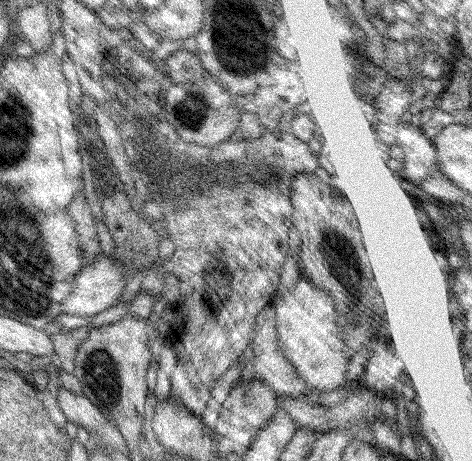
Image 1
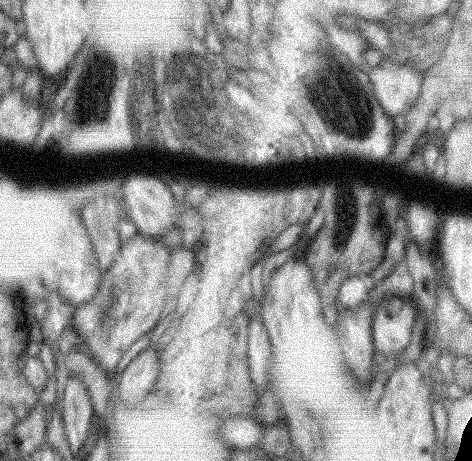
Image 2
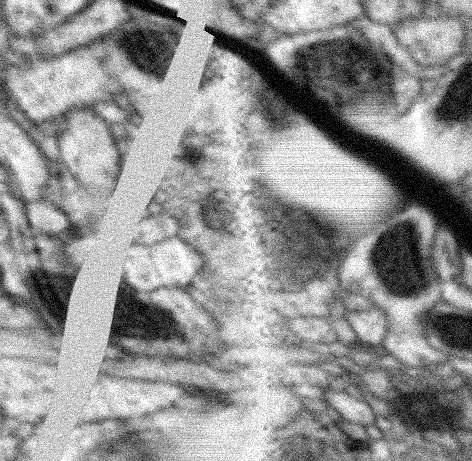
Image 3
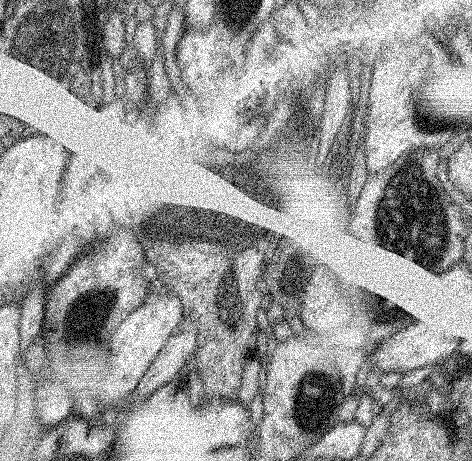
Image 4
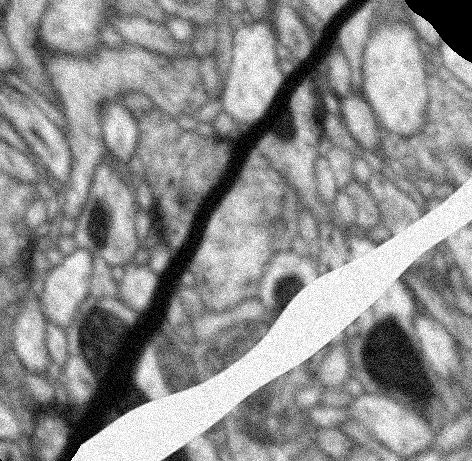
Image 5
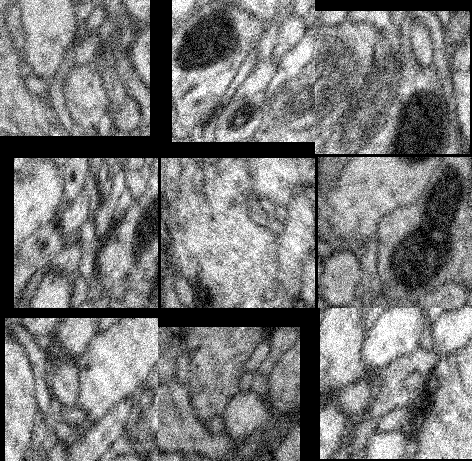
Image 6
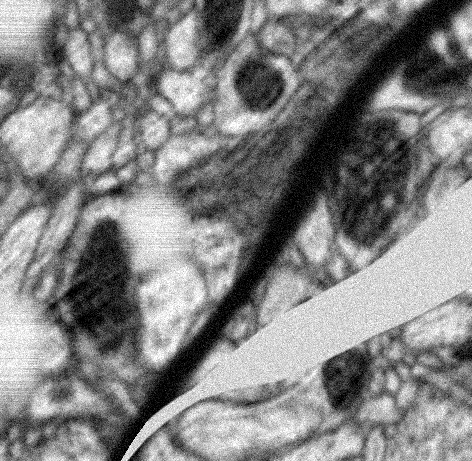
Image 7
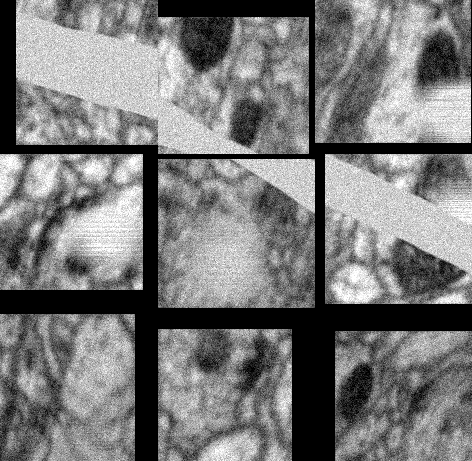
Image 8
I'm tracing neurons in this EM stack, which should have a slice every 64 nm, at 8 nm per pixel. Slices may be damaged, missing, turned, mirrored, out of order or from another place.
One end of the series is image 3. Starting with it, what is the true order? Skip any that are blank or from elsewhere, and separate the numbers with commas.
3, 7, 4, 1, 8, 5, 2, 6

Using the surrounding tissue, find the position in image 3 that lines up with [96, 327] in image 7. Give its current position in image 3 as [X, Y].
[52, 297]

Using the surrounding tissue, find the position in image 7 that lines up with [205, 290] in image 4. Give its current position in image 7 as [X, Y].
[226, 275]

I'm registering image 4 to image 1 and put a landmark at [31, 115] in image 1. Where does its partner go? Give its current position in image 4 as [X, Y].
[407, 88]

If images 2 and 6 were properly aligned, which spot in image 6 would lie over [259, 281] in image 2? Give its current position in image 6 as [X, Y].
[166, 345]

